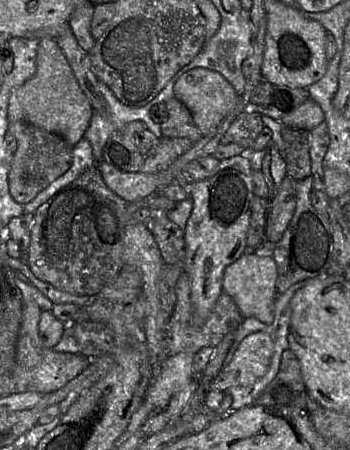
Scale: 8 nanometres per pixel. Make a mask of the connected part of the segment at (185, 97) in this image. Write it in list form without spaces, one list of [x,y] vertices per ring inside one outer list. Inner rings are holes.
[[[203,67],[191,69],[179,77],[174,85],[174,97],[190,110],[202,136],[214,135],[228,116],[236,117],[249,109],[243,105],[243,100],[234,87],[219,72]]]

